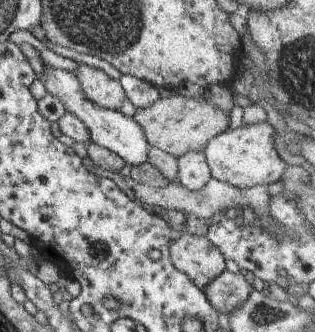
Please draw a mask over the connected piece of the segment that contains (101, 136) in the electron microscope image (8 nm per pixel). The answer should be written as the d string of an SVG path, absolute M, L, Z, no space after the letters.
M44 65L43 75L40 81L45 85L48 94L56 96L61 101L66 112L74 114L84 123L90 132L91 142L113 151L125 163L130 163L130 165L137 166L147 161L150 145L144 130L134 118L128 117L116 110L100 107L93 101L90 101L86 97L78 78L67 70Z

